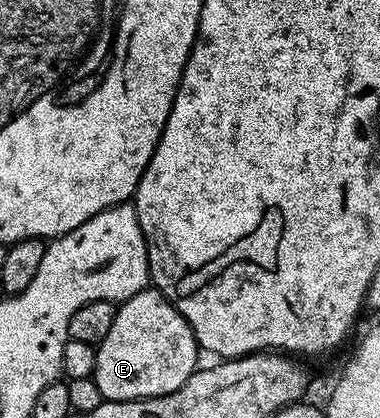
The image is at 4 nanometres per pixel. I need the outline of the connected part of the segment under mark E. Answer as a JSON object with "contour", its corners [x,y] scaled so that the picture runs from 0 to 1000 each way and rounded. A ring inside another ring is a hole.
{"contour":[[[400,684],[316,720],[292,792],[253,835],[255,873],[242,902],[279,957],[374,957],[450,943],[524,878],[524,825],[503,780],[466,734]]]}

